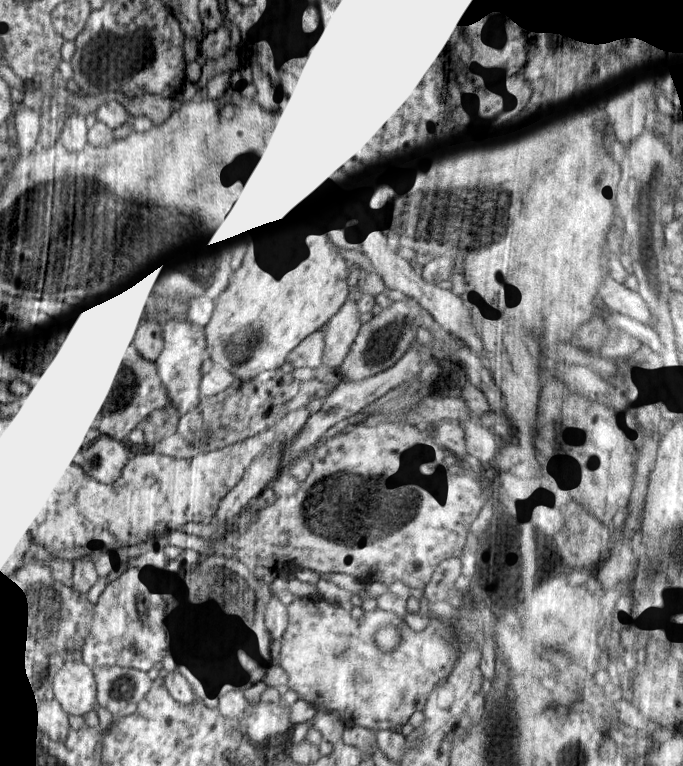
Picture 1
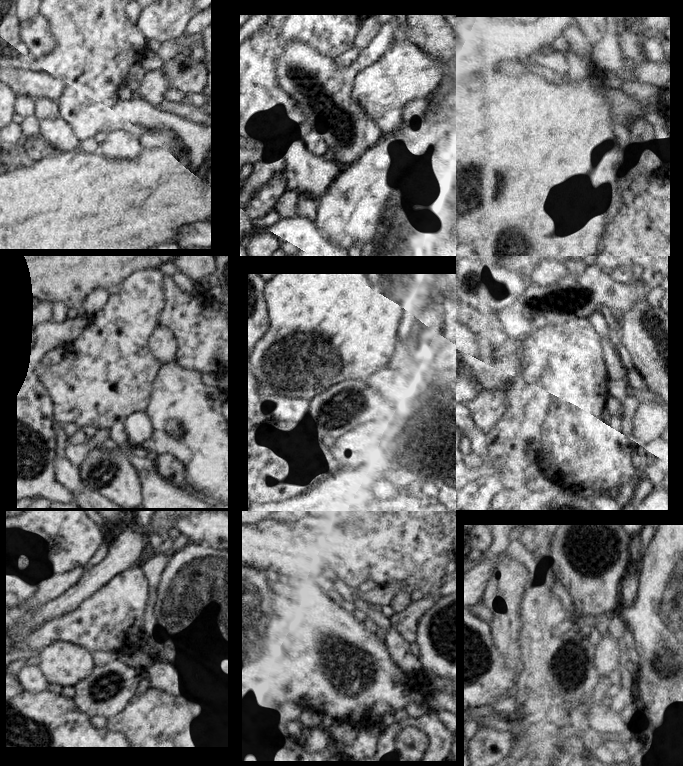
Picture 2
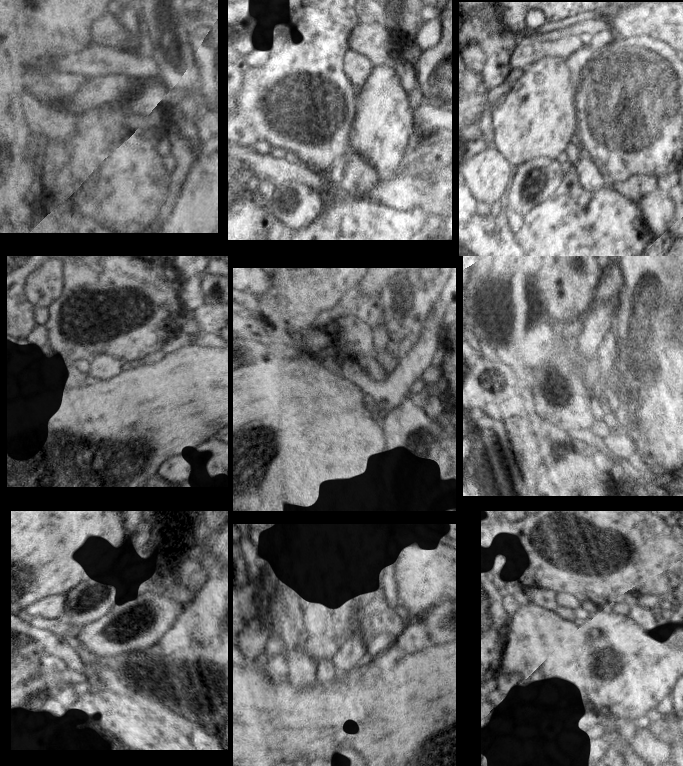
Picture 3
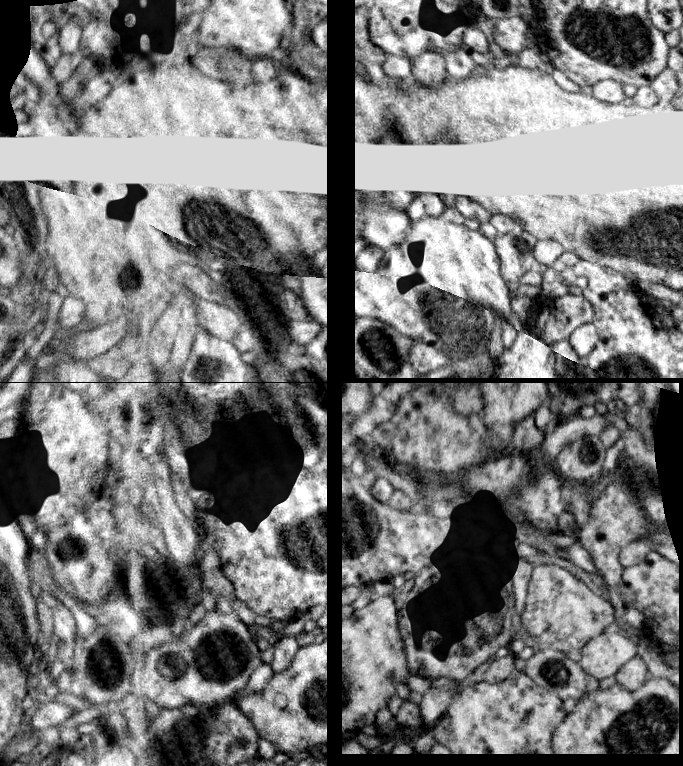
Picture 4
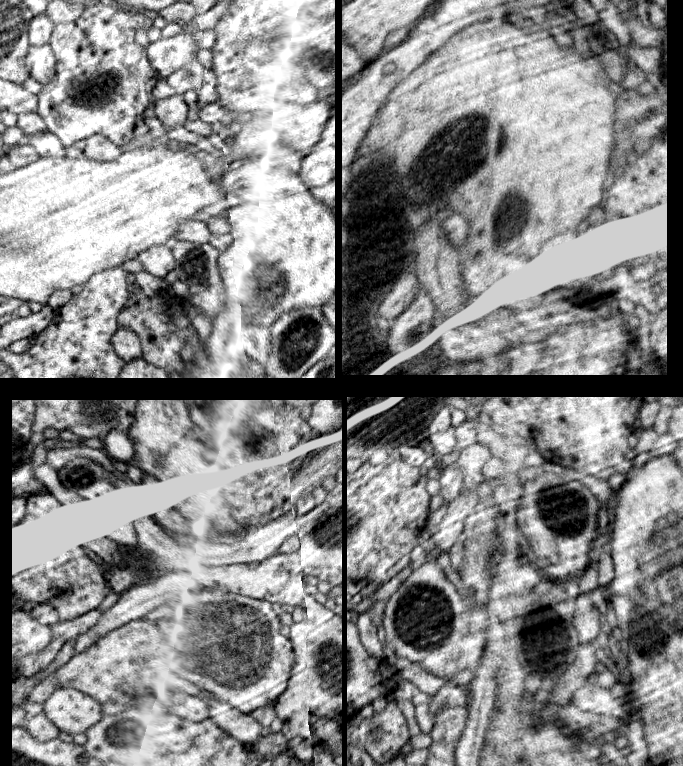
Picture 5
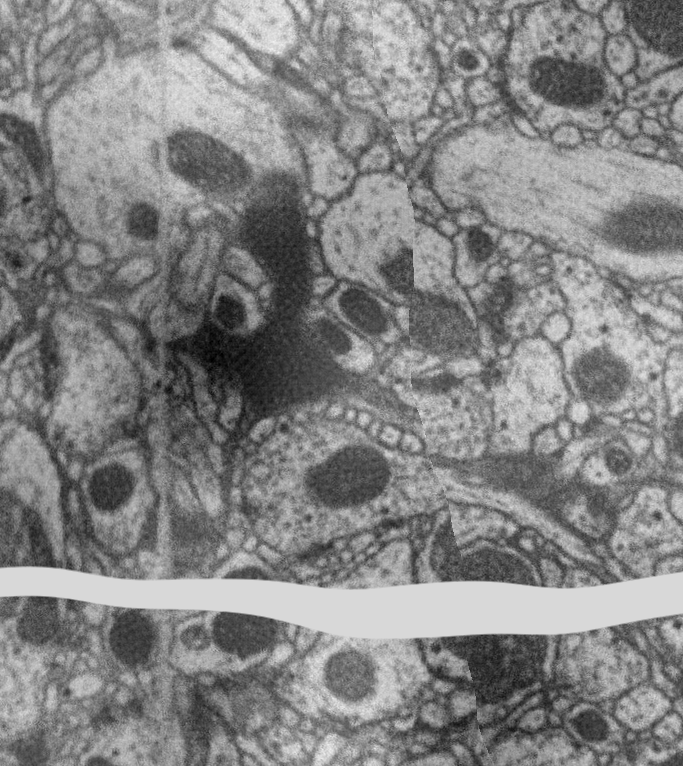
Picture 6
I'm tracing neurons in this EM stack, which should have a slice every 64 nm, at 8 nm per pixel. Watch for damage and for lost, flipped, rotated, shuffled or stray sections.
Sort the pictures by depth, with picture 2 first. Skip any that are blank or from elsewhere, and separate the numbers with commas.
2, 5, 6, 4, 3, 1

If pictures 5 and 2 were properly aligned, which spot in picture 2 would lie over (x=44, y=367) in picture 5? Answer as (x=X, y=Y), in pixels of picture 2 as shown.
(x=80, y=379)

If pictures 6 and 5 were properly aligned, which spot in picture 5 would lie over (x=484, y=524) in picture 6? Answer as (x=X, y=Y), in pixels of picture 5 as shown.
(x=235, y=579)

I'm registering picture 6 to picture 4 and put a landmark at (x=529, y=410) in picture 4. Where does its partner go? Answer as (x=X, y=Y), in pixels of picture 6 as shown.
(x=549, y=416)

